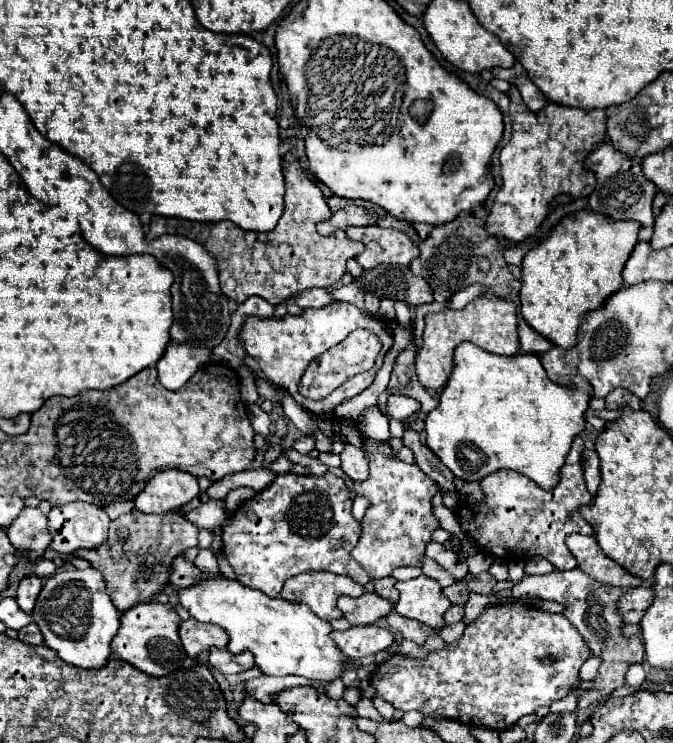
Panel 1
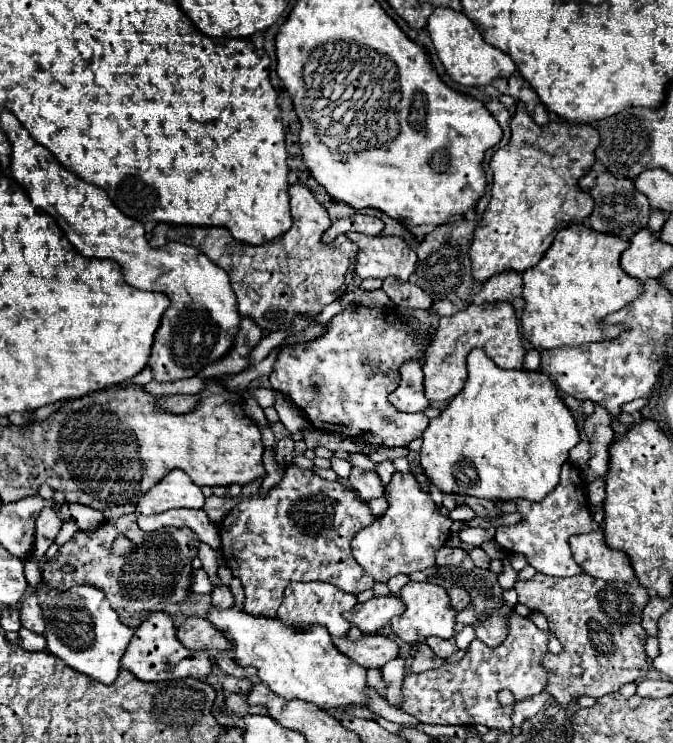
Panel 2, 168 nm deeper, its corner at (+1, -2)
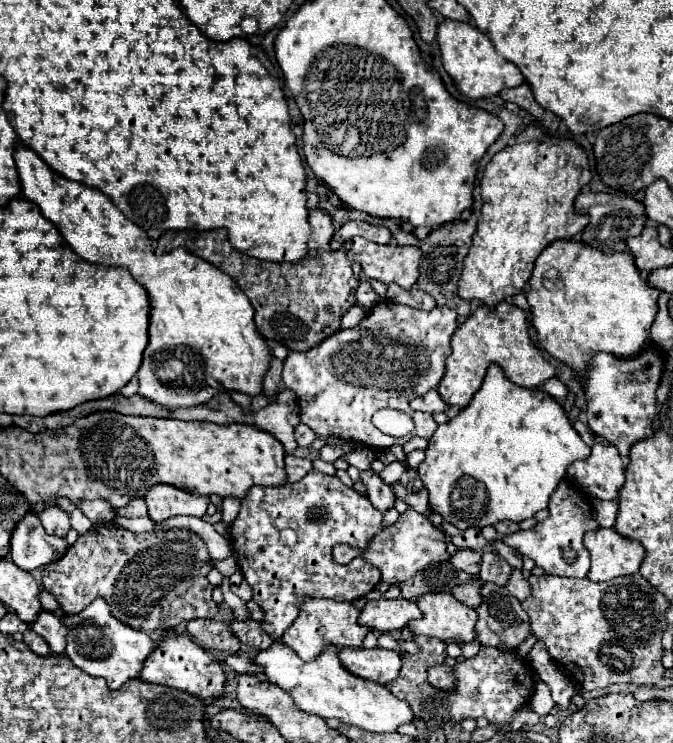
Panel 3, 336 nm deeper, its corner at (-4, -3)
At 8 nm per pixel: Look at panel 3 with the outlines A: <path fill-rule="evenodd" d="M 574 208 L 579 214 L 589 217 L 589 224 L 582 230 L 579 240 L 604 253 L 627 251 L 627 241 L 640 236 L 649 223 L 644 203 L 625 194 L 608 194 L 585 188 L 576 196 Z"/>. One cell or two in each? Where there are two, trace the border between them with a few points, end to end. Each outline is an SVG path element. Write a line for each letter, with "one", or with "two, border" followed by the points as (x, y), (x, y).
A: one

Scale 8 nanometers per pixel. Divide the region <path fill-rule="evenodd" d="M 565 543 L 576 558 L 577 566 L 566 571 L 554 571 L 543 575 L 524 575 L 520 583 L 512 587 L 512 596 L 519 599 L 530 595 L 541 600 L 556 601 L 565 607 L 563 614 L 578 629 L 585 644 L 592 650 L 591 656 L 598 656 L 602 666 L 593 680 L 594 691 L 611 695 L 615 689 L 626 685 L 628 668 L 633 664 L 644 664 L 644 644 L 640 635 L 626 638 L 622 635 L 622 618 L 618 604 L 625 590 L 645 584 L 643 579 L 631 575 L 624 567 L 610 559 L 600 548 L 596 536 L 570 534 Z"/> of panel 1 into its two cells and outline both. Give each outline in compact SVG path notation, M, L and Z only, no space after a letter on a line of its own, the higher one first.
M570 534L565 537L565 543L576 558L577 567L594 581L624 590L645 584L643 579L631 575L624 567L605 555L596 536Z
M577 566L566 571L554 571L543 575L524 575L520 583L512 587L512 596L519 599L530 595L541 600L556 601L565 607L563 614L578 629L585 644L592 650L591 656L598 656L602 666L593 680L594 691L611 695L615 689L626 685L628 668L633 664L644 664L644 644L640 635L626 638L622 635L622 618L618 614L618 604L624 589L594 581Z

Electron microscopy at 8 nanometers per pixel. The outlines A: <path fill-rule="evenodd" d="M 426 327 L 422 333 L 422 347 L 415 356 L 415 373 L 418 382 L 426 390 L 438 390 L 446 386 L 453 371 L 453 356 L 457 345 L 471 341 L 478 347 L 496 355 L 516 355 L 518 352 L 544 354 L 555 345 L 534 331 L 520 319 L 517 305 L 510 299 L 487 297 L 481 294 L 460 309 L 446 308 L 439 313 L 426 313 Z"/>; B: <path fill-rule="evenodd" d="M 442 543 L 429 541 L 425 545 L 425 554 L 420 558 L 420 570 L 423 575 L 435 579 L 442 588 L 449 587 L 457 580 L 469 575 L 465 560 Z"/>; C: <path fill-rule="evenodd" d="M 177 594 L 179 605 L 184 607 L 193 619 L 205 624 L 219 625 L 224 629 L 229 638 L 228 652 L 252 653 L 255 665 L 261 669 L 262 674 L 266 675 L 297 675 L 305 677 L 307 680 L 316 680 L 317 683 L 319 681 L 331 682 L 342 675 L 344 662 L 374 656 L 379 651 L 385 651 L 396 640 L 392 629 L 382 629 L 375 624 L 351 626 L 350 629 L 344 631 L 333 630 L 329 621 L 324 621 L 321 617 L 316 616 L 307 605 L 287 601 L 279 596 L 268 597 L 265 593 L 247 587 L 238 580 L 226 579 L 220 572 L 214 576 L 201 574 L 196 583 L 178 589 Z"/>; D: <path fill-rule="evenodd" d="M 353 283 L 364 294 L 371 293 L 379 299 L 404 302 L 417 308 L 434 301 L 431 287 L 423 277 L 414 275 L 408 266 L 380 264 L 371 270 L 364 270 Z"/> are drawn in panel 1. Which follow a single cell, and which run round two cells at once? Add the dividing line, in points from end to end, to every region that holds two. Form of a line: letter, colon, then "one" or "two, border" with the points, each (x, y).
A: two, border (520, 319), (516, 324), (520, 350)
B: two, border (424, 555), (437, 562), (457, 579)
C: two, border (333, 630), (330, 633), (331, 640), (342, 652), (354, 660)
D: one

